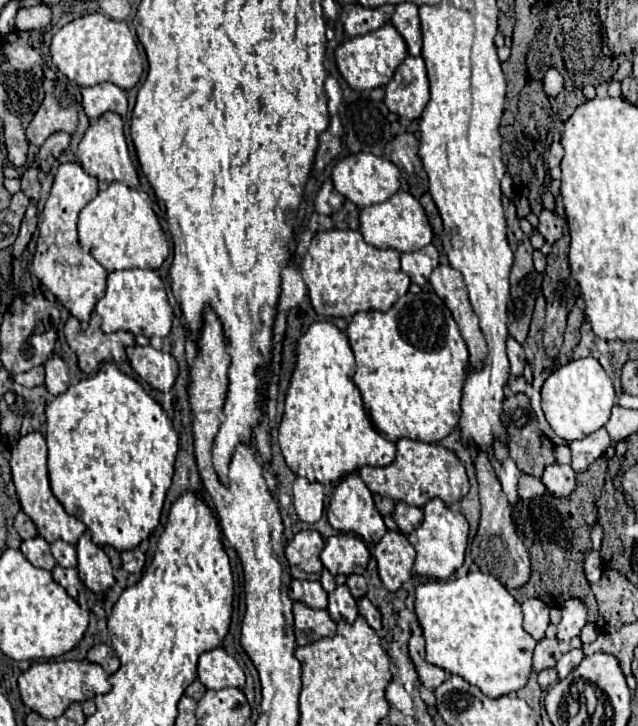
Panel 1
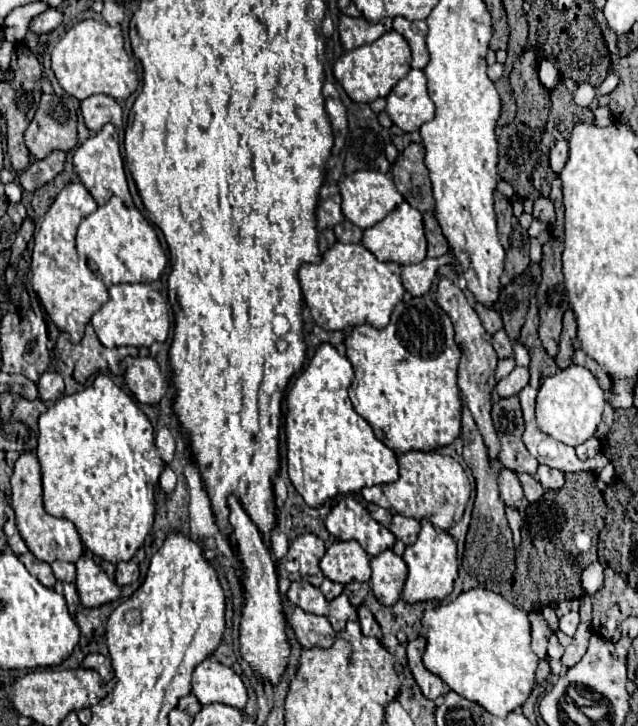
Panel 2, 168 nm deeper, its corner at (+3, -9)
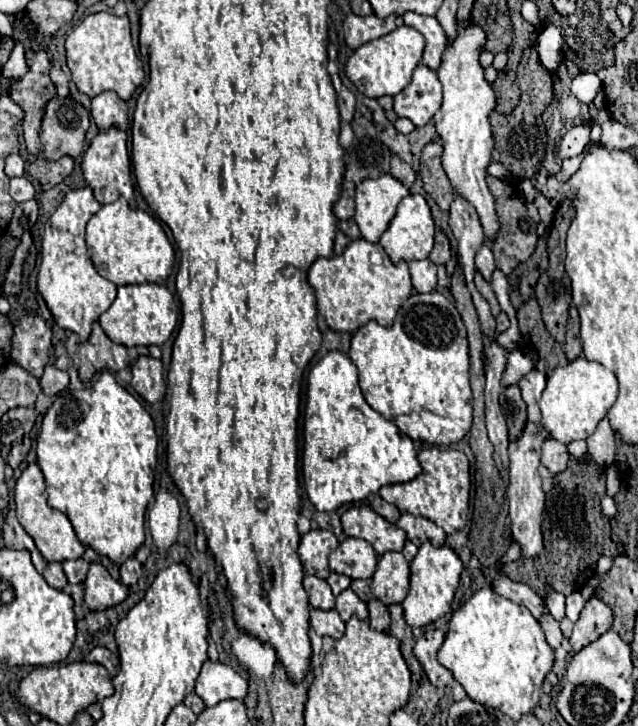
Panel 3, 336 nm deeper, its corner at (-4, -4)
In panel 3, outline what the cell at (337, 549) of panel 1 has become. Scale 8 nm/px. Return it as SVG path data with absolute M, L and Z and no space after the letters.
M347 537L329 555L329 567L335 573L347 575L351 579L369 579L377 567L377 555L371 543L365 539Z

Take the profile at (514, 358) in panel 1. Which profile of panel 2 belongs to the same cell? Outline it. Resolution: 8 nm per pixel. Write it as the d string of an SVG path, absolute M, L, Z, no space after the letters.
M498 330L494 336L492 336L492 346L498 354L498 358L512 358L512 342L508 338L508 334L504 330Z

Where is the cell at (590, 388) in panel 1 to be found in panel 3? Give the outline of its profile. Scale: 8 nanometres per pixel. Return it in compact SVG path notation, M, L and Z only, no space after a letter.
M577 357L565 367L557 367L547 377L547 387L541 395L539 407L543 413L543 427L549 435L561 443L571 443L575 439L587 439L597 423L607 415L609 407L617 399L617 379L603 365L587 361L585 357Z

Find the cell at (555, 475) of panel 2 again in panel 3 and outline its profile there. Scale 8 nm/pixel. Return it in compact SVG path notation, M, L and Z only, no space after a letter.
M545 439L543 441L543 453L541 453L541 463L553 473L561 473L565 471L567 467L567 461L569 461L569 453L567 453L567 447L555 439Z

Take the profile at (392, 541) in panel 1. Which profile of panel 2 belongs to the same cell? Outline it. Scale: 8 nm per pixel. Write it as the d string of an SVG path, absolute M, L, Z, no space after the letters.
M384 550L382 554L372 558L370 568L372 568L370 586L376 600L384 606L396 604L400 600L404 580L408 574L406 562L400 556L396 556L392 550Z

